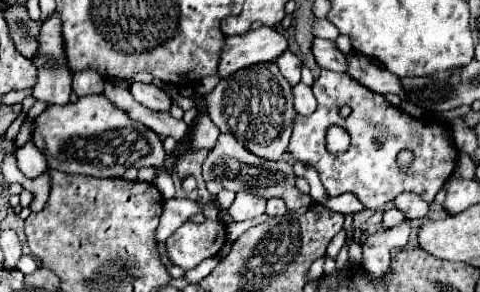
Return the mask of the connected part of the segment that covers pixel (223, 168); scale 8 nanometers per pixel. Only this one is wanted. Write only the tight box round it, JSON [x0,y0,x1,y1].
[202,134,314,210]

